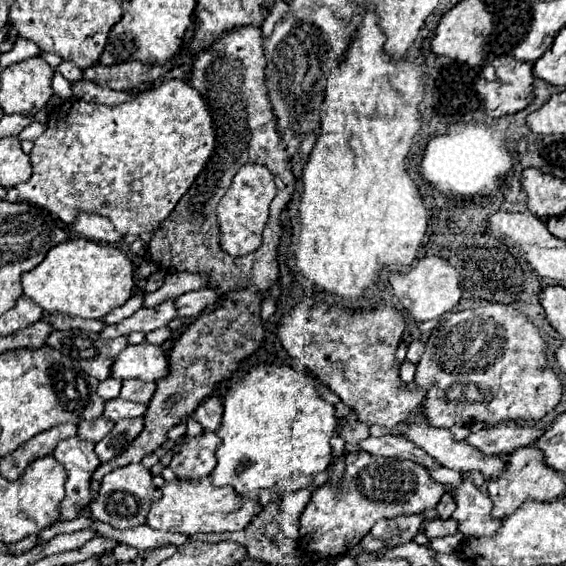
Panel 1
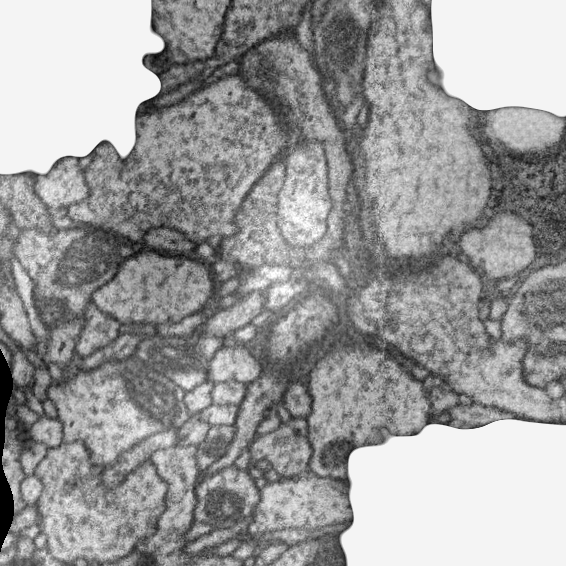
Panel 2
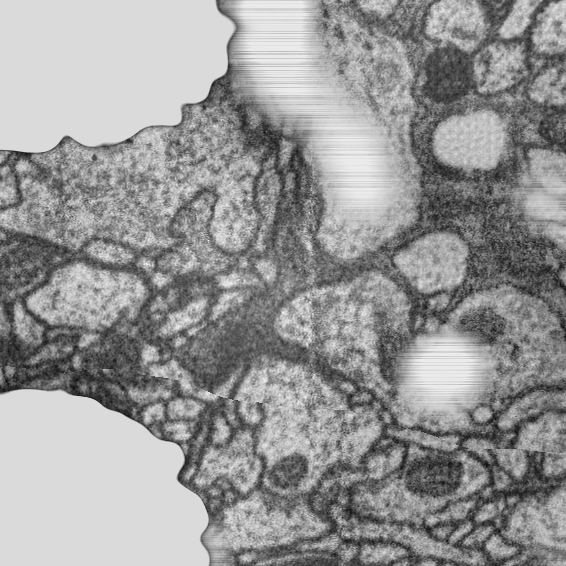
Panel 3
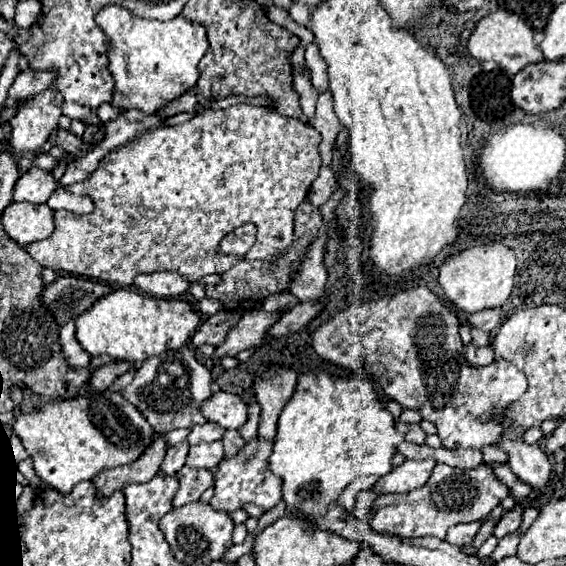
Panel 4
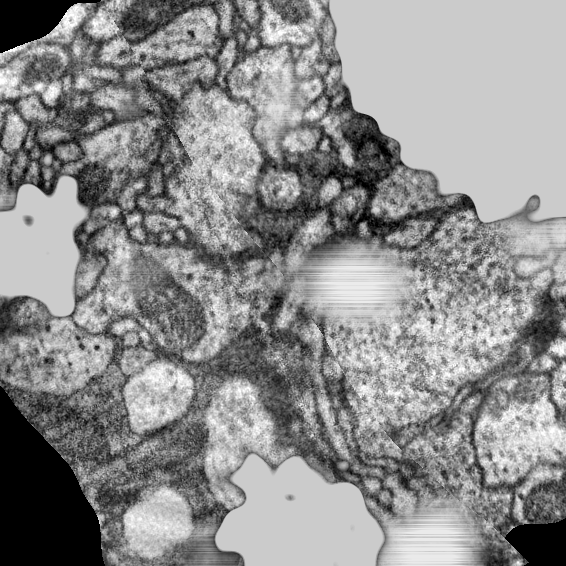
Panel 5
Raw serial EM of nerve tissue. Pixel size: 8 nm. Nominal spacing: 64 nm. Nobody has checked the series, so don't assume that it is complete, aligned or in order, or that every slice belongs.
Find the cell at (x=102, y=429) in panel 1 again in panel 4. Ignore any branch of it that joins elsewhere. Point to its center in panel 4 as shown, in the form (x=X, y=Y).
(x=176, y=457)

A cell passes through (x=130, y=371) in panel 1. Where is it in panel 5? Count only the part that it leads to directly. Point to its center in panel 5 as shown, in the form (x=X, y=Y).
(x=302, y=140)

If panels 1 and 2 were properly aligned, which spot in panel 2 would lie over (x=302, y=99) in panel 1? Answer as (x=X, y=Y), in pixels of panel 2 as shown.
(x=348, y=82)

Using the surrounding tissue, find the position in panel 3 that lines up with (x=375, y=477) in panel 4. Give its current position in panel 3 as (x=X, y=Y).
(x=354, y=458)

